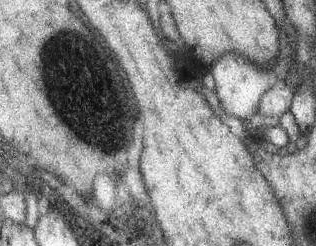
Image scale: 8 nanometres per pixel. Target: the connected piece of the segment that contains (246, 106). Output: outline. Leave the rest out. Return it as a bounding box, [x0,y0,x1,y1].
[208,18,295,120]

